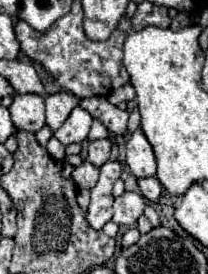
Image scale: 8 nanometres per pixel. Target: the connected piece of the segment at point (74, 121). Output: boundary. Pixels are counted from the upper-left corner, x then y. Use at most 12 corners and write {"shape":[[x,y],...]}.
{"shape":[[74,107],[54,137],[64,143],[88,139],[92,115]]}

